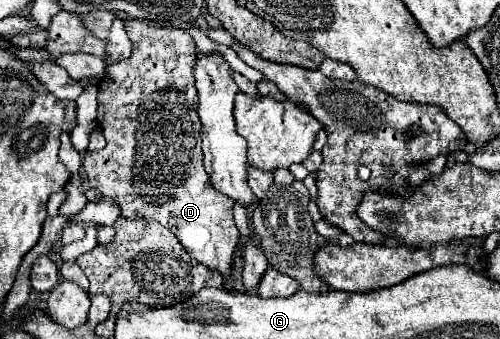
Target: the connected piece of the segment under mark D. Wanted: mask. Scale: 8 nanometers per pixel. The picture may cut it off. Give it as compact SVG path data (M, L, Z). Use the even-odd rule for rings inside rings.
M126 18L124 20L124 26L126 26L126 32L128 32L128 38L132 42L132 56L124 62L116 62L112 66L106 68L106 74L104 74L104 80L100 82L98 86L98 124L100 124L100 130L106 138L106 146L100 150L100 152L86 152L84 158L82 158L82 164L84 164L84 170L86 170L86 176L88 176L88 182L92 188L96 188L98 192L102 192L102 196L108 196L112 200L116 200L116 204L120 204L122 208L122 216L124 218L146 218L146 220L156 220L160 222L162 226L166 226L168 230L172 230L176 234L176 238L180 240L180 244L186 248L186 252L196 258L200 264L208 266L210 270L216 270L222 274L224 278L224 288L226 290L232 290L234 288L234 274L232 274L232 256L234 256L234 250L240 242L240 232L234 224L234 218L232 218L232 208L234 204L226 198L226 196L220 196L220 192L212 190L212 184L208 184L208 174L204 172L204 164L202 164L202 148L200 148L200 120L198 120L198 94L196 94L196 88L194 88L194 64L196 64L196 42L192 40L192 36L184 30L178 30L178 28L154 28L154 26L148 26L144 20L136 20L136 18Z

